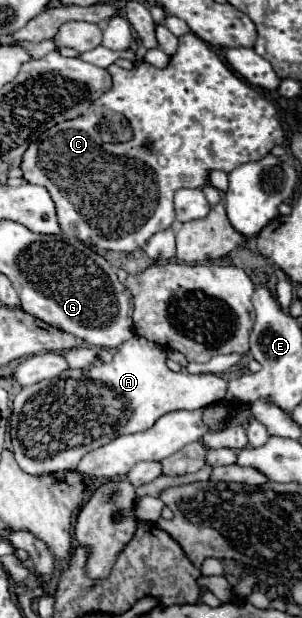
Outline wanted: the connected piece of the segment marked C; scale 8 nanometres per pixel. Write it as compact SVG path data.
M186 33L180 37L180 47L176 51L176 55L170 59L166 69L156 69L150 63L142 63L138 67L134 67L132 71L120 69L118 65L112 64L108 67L108 73L112 77L112 89L106 91L102 97L96 99L88 113L84 113L82 117L74 119L74 121L64 121L62 125L54 125L54 129L48 129L42 137L40 143L30 145L28 151L24 153L22 159L22 171L24 171L24 179L28 183L34 185L42 185L48 189L52 201L56 203L58 209L58 221L60 227L66 235L72 235L76 239L80 239L82 243L94 245L98 249L110 249L110 251L122 251L122 253L134 253L136 249L142 249L142 245L158 231L168 229L174 223L174 207L172 207L172 197L178 189L182 187L202 187L208 181L208 171L212 169L220 169L230 173L232 169L236 169L242 163L250 163L250 161L258 161L264 155L270 153L270 149L274 145L282 145L284 141L284 131L278 119L277 109L270 101L266 101L262 97L260 91L256 91L252 85L248 85L246 81L238 79L224 63L222 59L212 51L212 47L208 43L204 43L200 37L196 37L194 33Z

